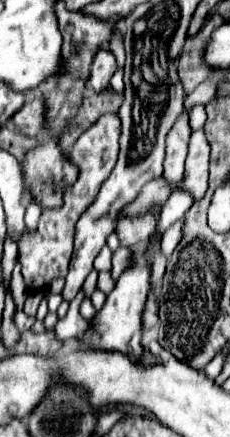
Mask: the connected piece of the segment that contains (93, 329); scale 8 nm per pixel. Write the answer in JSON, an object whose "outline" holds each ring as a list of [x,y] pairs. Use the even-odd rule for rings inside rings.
{"outline":[[[145,253],[135,255],[133,267],[129,267],[117,281],[117,287],[109,293],[105,307],[93,317],[91,327],[79,337],[79,349],[101,349],[101,351],[121,351],[131,361],[143,357],[141,333],[143,333],[143,311],[149,293],[149,269],[145,267]],[[93,335],[99,335],[99,341],[93,343]]]}

